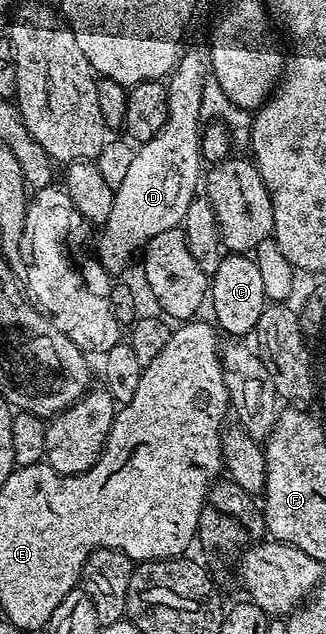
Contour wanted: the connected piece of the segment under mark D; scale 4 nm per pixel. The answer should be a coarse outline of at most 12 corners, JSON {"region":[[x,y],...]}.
{"region":[[207,46],[167,82],[168,120],[137,146],[95,256],[122,272],[197,198]]}

